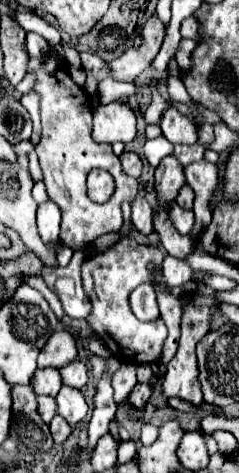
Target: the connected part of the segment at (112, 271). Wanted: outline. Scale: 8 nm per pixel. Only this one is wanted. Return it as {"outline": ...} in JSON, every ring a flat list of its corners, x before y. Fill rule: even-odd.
{"outline":[[123,237,105,253,87,257,81,267,83,287,91,301,91,315,87,315,85,321,89,323,93,333,105,341,107,349,113,355,117,355,117,357,123,355,121,363,155,363,161,357,161,347,167,337,165,323,161,323,161,321,139,323,139,319,133,315,133,311,129,307,129,295,141,283,161,285,167,293,171,293,171,287,167,287,167,283,163,283,163,271,161,271,165,257,167,255,153,245,137,243,131,237],[149,263,153,265,153,269,147,267]]}

